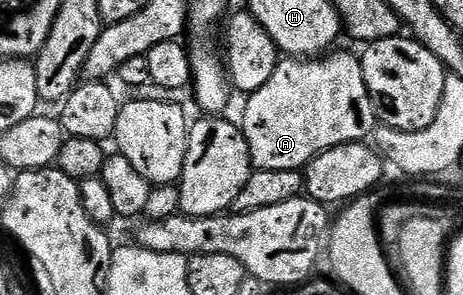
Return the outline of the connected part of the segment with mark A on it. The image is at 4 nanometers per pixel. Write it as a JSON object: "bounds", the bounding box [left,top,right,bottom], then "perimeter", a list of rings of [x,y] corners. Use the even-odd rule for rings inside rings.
{"bounds":[242,51,378,170],"perimeter":[[[332,51],[315,59],[281,60],[274,75],[270,75],[264,86],[245,100],[248,102],[244,105],[242,128],[256,169],[303,170],[315,157],[322,155],[322,151],[330,151],[330,147],[364,141],[373,136],[378,118],[364,82],[359,56],[355,52],[336,52]]]}

